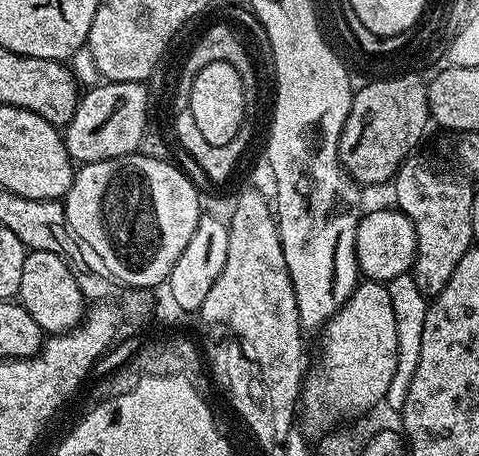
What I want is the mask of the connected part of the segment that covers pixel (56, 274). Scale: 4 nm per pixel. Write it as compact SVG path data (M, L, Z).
M28 250L25 265L21 265L21 289L18 302L37 321L37 325L45 333L62 335L80 326L85 314L85 300L69 265L57 253Z

